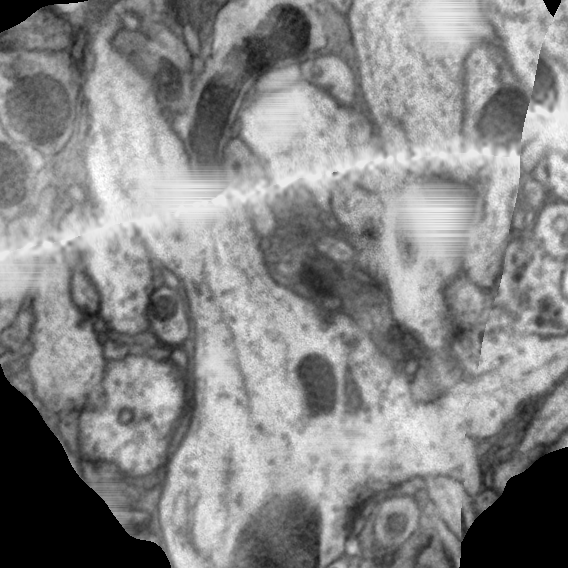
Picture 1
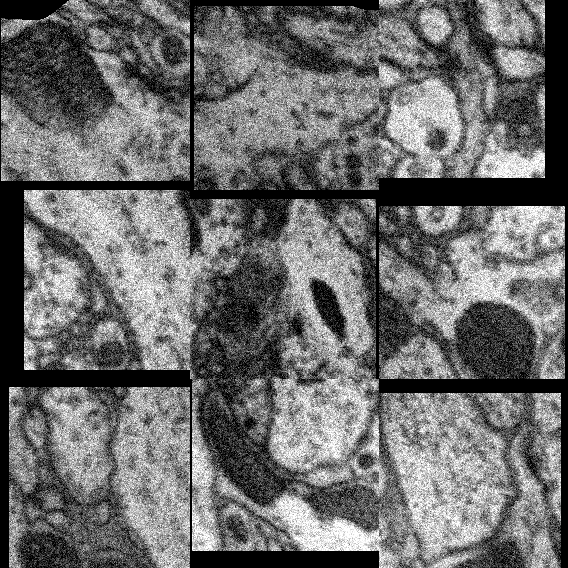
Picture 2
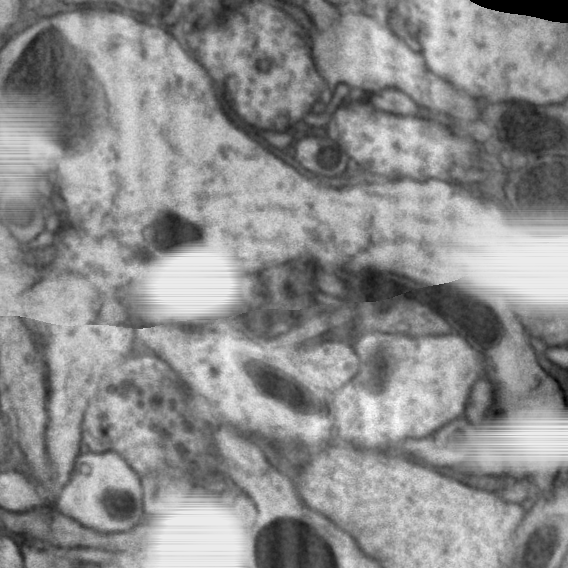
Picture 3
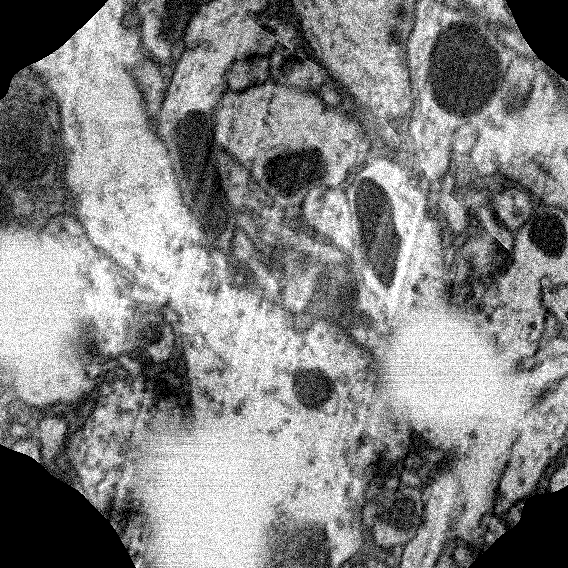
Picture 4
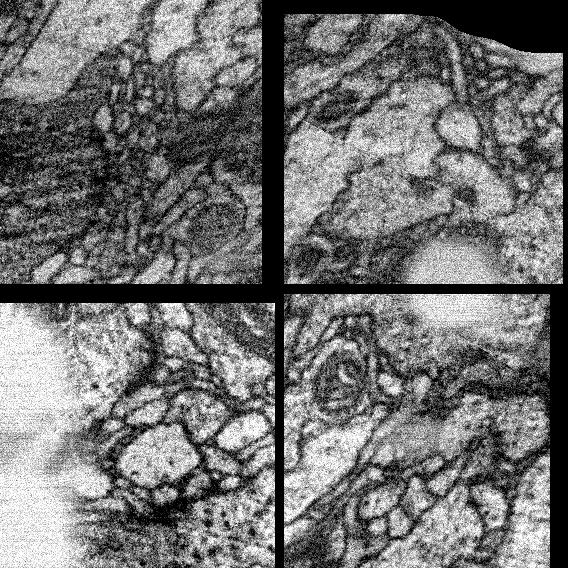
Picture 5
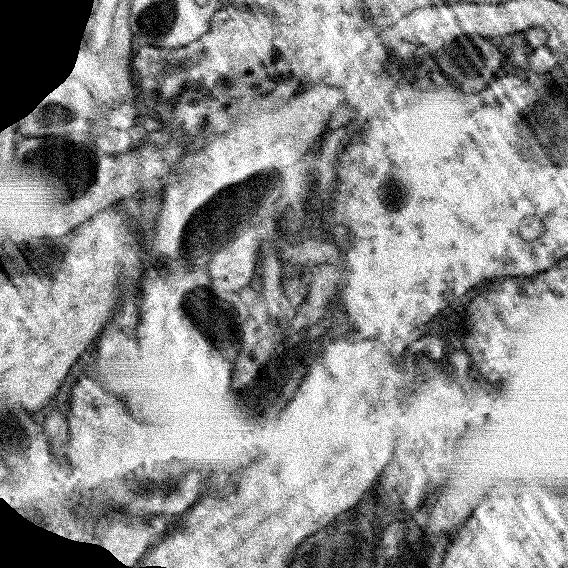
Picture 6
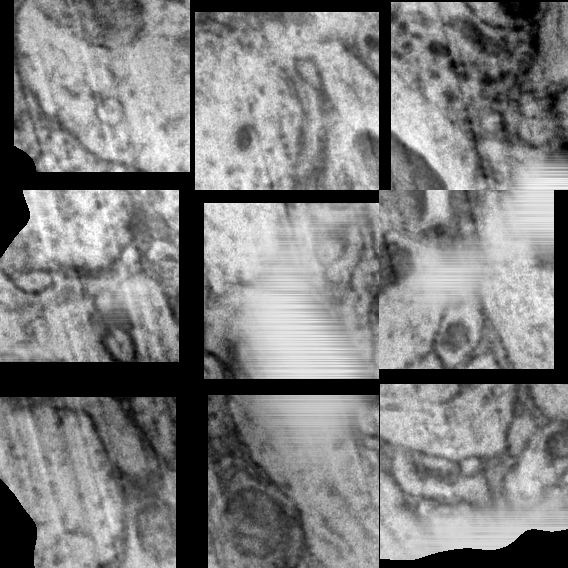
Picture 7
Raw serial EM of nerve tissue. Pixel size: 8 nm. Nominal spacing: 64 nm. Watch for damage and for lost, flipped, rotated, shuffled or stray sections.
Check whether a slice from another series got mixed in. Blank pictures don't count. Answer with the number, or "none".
5

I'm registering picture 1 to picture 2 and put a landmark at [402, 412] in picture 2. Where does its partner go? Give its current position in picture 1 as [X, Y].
[396, 116]

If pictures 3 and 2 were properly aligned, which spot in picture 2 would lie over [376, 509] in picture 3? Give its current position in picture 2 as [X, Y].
[435, 417]

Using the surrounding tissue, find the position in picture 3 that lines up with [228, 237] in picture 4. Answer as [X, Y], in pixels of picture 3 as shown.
[343, 279]

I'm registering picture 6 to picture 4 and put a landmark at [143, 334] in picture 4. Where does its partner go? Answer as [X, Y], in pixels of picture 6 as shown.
[428, 368]

